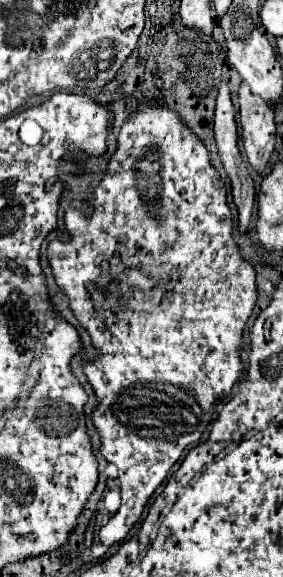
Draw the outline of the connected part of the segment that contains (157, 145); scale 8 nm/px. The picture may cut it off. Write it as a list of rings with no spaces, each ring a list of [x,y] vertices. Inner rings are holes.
[[[137,101],[137,109],[131,111],[125,119],[125,123],[119,129],[117,137],[117,149],[111,155],[107,163],[107,171],[101,177],[101,183],[93,185],[93,213],[81,213],[81,209],[75,209],[75,205],[69,205],[65,209],[65,235],[63,239],[57,237],[47,245],[47,261],[51,265],[51,273],[55,277],[55,283],[61,287],[63,293],[71,295],[69,307],[78,320],[85,317],[85,328],[88,331],[95,350],[99,353],[95,360],[85,359],[81,361],[83,373],[87,375],[89,385],[95,391],[97,407],[93,409],[93,425],[101,437],[99,453],[119,469],[119,485],[121,485],[121,507],[119,511],[99,529],[99,539],[103,545],[115,545],[119,543],[129,529],[135,525],[135,521],[141,517],[145,503],[153,495],[153,491],[163,483],[171,467],[177,463],[181,453],[193,445],[199,443],[213,419],[213,405],[221,399],[225,399],[231,393],[231,387],[237,383],[237,379],[243,373],[241,363],[241,345],[243,345],[243,329],[253,313],[255,301],[257,301],[257,273],[255,267],[241,255],[239,245],[233,239],[233,215],[227,205],[227,189],[223,181],[219,179],[215,167],[209,159],[209,149],[205,143],[185,125],[179,113],[169,109],[169,105],[161,101]],[[130,270],[141,271],[140,281],[130,281]]]

